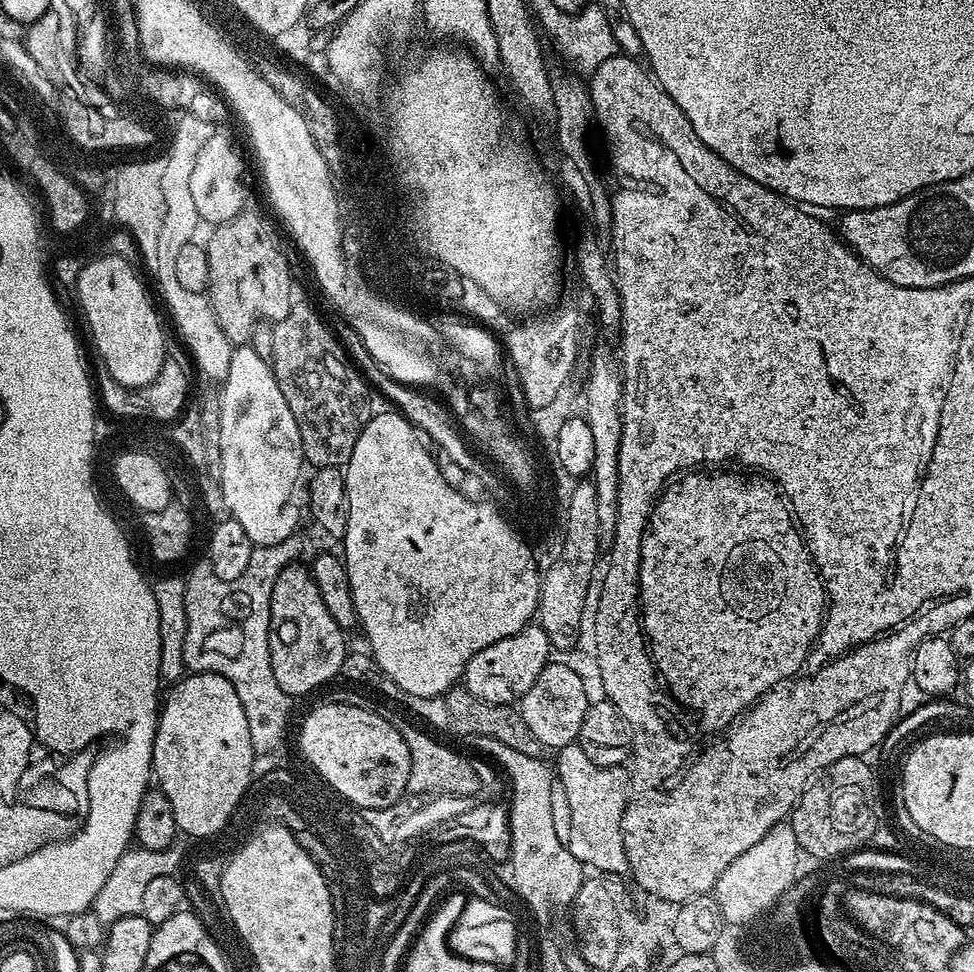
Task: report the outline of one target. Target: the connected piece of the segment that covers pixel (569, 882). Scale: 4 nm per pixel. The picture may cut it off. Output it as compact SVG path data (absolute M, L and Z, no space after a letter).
M478 738L476 744L490 755L500 759L502 767L508 771L508 780L512 783L512 801L507 801L507 826L511 840L510 865L512 864L512 880L516 883L516 892L536 912L548 912L552 904L571 905L586 877L586 868L574 858L567 844L558 842L554 831L550 810L550 790L554 781L553 769L544 765L545 761L538 757L527 757L518 750L510 748L494 739Z

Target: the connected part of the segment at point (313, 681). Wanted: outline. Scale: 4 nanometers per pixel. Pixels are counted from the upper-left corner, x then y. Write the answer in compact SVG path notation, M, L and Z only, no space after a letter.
M300 562L286 565L270 594L270 666L278 686L293 698L322 687L327 680L337 679L346 653L345 629L330 618L330 610L326 610L326 602L322 602L322 594L314 586L311 571L302 565Z

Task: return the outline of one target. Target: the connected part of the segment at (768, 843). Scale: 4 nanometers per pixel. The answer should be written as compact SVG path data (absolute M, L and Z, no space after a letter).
M788 822L774 825L762 842L754 842L746 854L734 858L734 862L722 870L722 878L718 878L714 889L725 925L743 926L775 909L798 880L796 871L800 868L800 859L800 843Z

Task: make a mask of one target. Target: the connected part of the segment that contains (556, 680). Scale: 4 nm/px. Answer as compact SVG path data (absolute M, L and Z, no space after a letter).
M550 662L538 674L534 686L518 702L518 709L531 733L538 738L545 749L559 750L567 744L575 744L582 730L583 718L588 708L586 689L582 687L582 678L570 670L570 666L559 662Z

